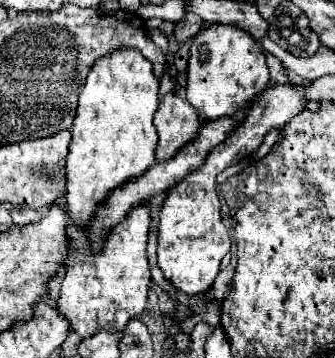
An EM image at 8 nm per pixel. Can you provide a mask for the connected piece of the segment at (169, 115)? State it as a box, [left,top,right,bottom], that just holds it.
[153,91,201,161]

